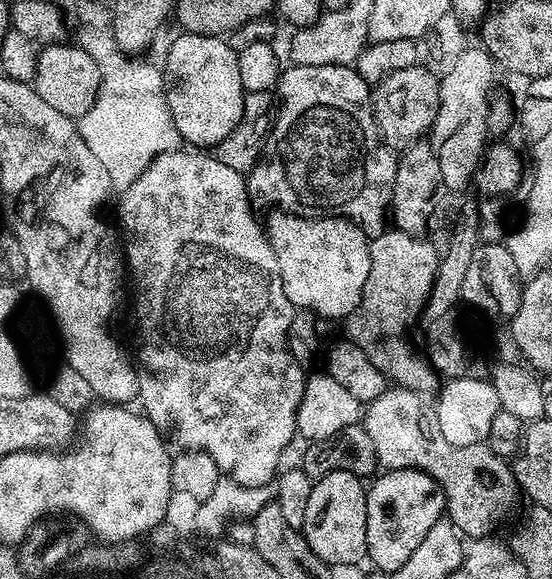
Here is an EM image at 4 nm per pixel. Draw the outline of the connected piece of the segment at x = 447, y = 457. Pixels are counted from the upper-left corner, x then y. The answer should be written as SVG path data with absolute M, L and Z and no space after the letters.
M388 387L374 402L366 405L361 427L369 434L373 442L373 450L377 450L377 458L384 469L416 468L435 479L445 501L445 512L452 524L464 537L490 537L495 523L515 504L517 485L512 465L498 456L486 443L480 442L465 446L455 446L441 434L436 424L436 417L429 411L422 395L410 392L408 388Z

